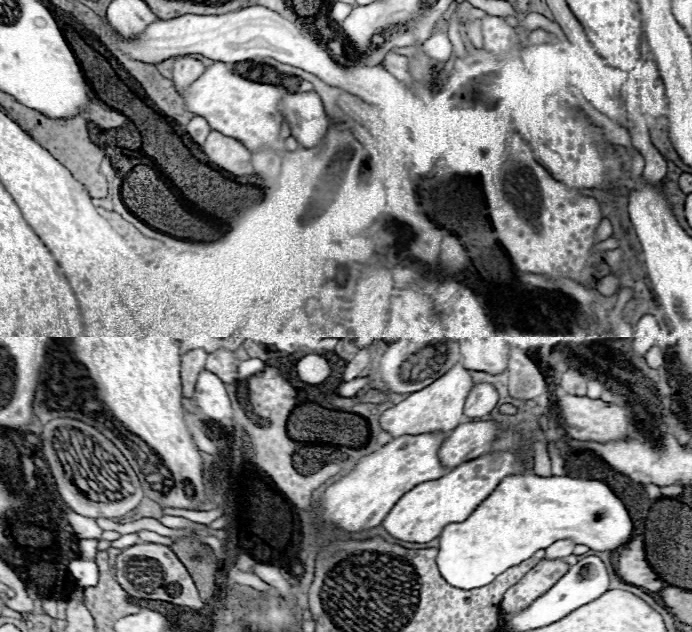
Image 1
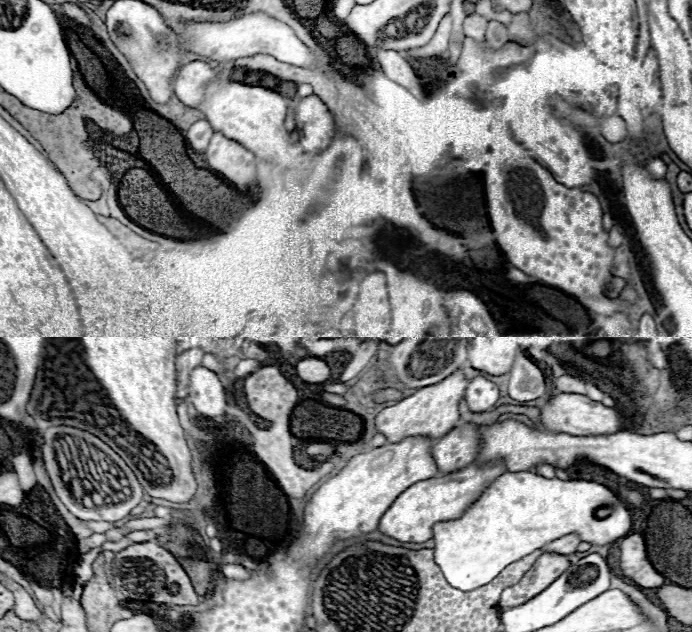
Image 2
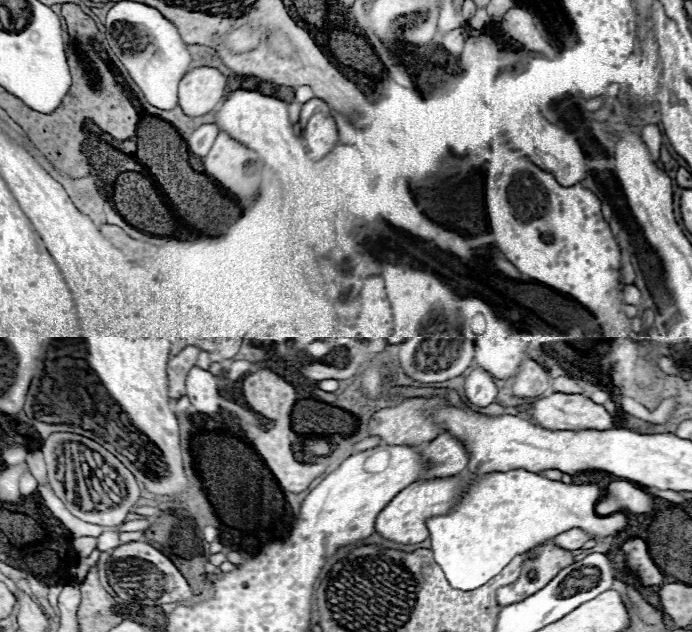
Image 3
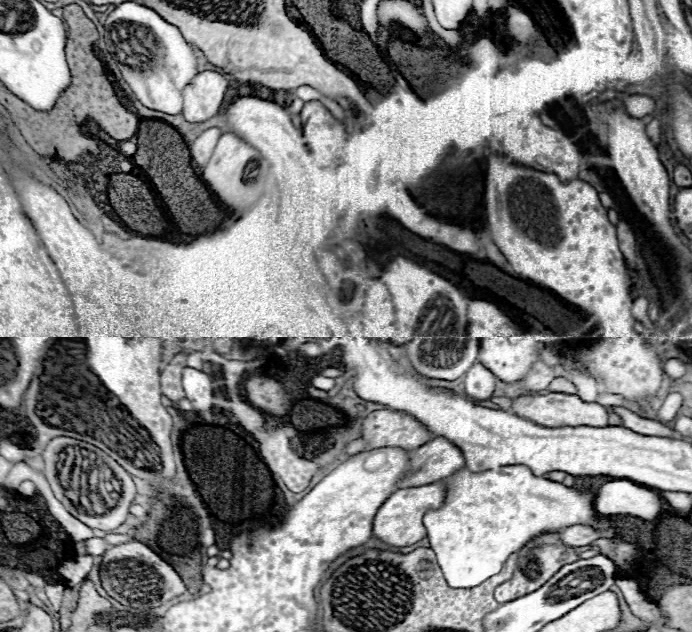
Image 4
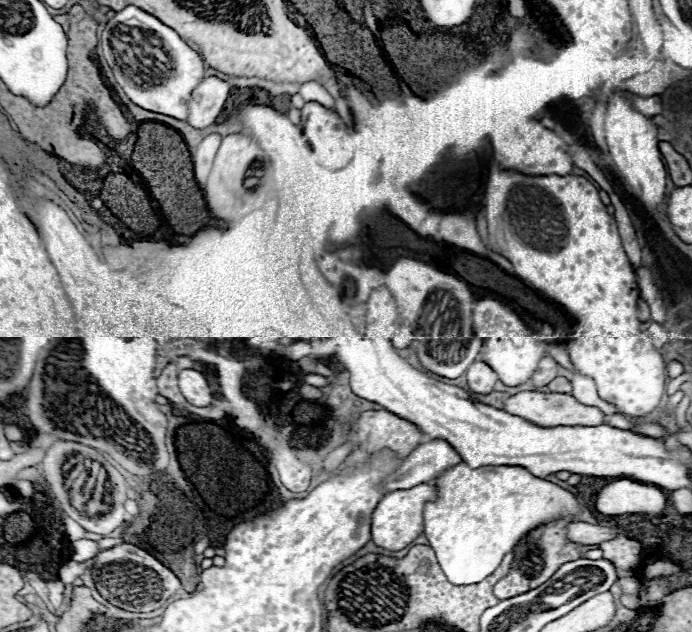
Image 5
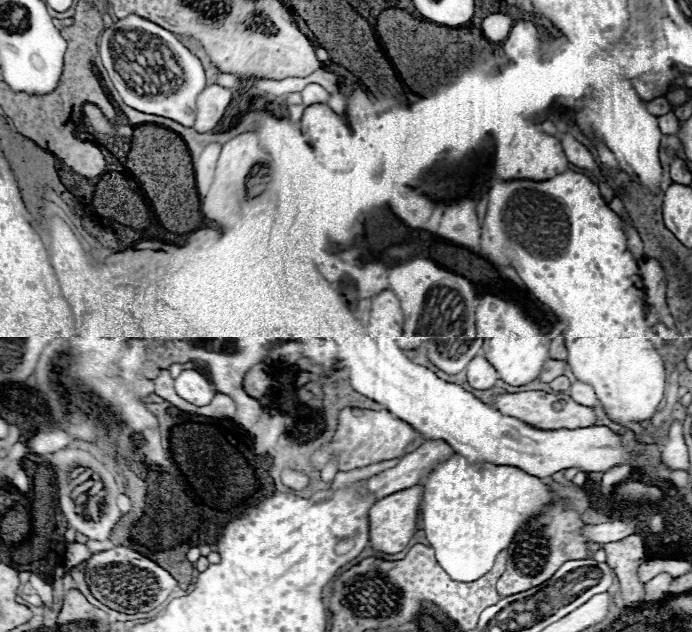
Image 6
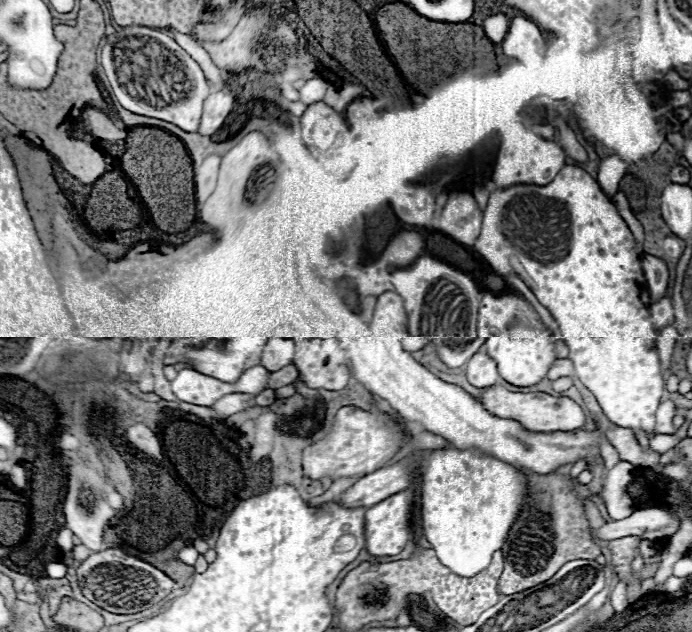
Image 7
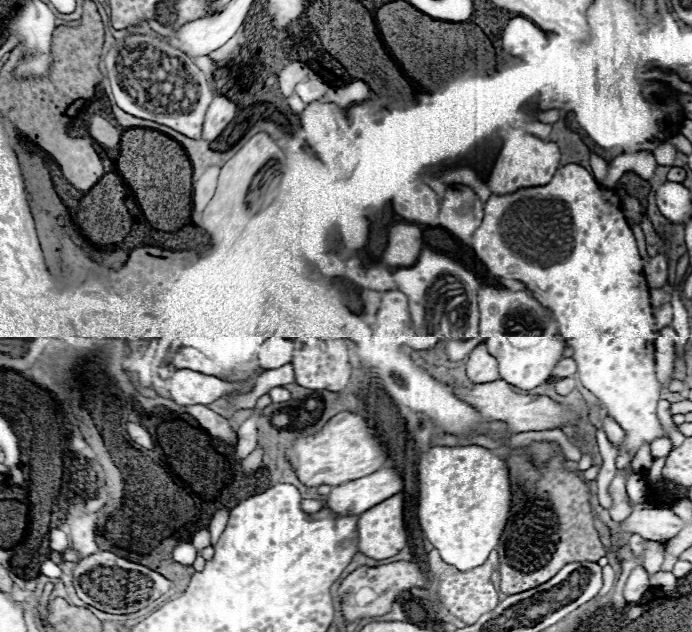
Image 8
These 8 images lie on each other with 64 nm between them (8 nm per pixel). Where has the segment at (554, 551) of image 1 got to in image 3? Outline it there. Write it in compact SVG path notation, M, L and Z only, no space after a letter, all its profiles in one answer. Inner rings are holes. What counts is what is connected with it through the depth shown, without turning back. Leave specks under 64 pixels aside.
M572 528L572 530L564 532L564 534L558 534L558 536L552 540L552 544L554 544L554 546L560 546L562 550L578 550L578 548L582 548L582 544L584 544L586 540L590 540L586 532L582 532L580 528Z

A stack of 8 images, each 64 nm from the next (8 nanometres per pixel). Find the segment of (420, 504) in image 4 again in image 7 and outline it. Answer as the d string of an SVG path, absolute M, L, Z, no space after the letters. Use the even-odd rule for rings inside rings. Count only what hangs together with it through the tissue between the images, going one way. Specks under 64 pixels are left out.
M402 490L366 510L366 550L372 556L400 554L410 540L414 492Z

